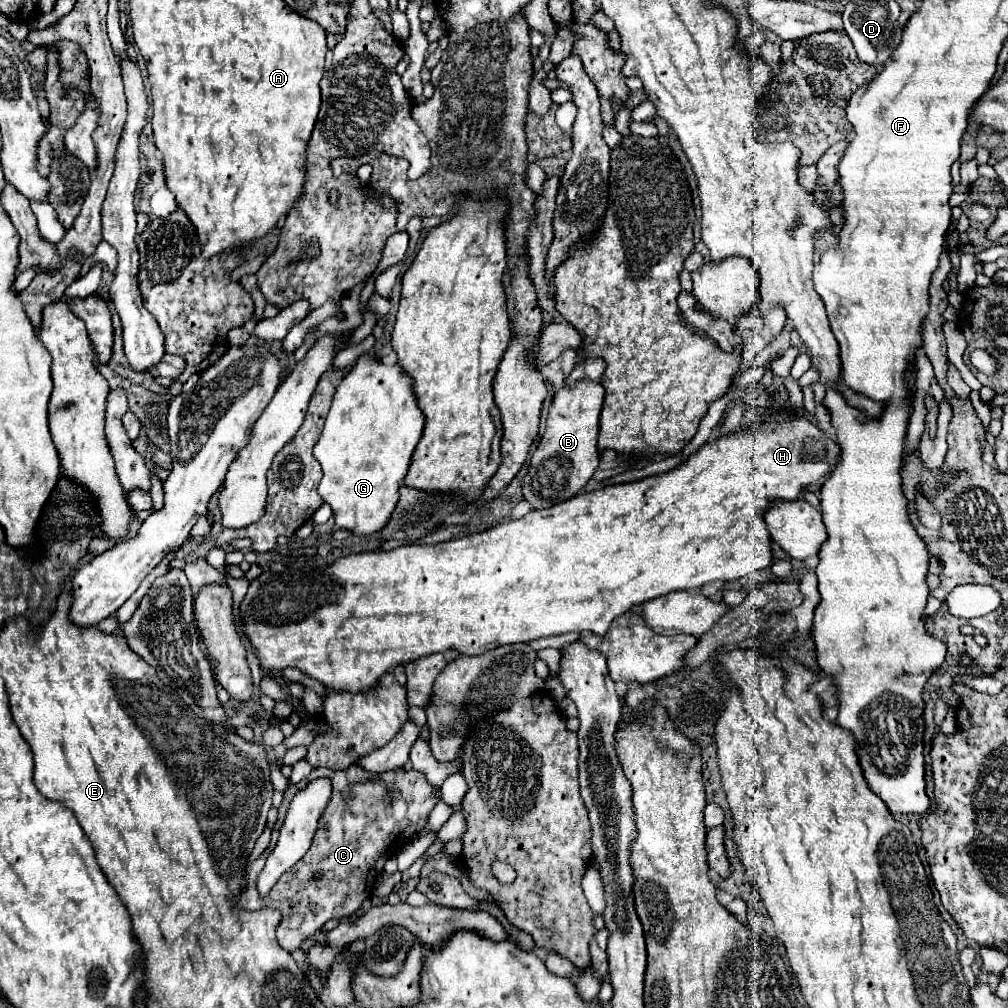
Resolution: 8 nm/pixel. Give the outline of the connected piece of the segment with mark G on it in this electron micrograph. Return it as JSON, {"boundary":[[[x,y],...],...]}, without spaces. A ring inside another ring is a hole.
{"boundary":[[[363,353],[357,357],[351,371],[343,377],[341,385],[333,395],[329,415],[325,419],[325,429],[317,441],[313,455],[323,469],[323,479],[319,483],[319,495],[331,505],[335,525],[341,529],[351,529],[355,535],[371,535],[383,529],[389,521],[393,507],[399,499],[399,487],[407,475],[411,455],[421,439],[425,425],[425,415],[417,405],[413,393],[413,381],[407,377],[399,363],[383,365],[379,357]]]}

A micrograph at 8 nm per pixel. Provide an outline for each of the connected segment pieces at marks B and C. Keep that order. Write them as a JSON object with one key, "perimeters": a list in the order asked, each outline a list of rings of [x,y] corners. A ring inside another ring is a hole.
{"perimeters":[[[[583,357],[565,377],[561,389],[553,395],[553,403],[547,415],[547,429],[531,457],[529,471],[523,479],[523,495],[533,509],[547,509],[563,503],[577,495],[599,463],[597,435],[599,435],[599,413],[603,407],[603,385],[601,375],[605,371],[601,357]],[[599,379],[599,381],[591,381]]],[[[351,765],[349,769],[343,771],[333,771],[333,769],[313,769],[311,775],[297,783],[289,785],[285,791],[285,799],[279,807],[279,819],[275,823],[271,843],[265,849],[265,853],[253,861],[247,867],[247,889],[239,897],[239,907],[247,911],[263,909],[263,907],[273,907],[279,909],[283,919],[281,925],[277,927],[277,939],[279,945],[293,953],[299,949],[299,945],[311,937],[317,929],[321,929],[329,919],[345,919],[353,915],[363,899],[371,893],[375,879],[381,875],[385,861],[393,855],[393,843],[405,841],[409,835],[415,837],[423,831],[429,813],[433,807],[441,801],[441,791],[433,787],[423,773],[411,769],[393,769],[389,773],[365,773],[363,769],[357,769]],[[327,777],[333,783],[333,797],[319,821],[319,829],[313,837],[311,849],[305,853],[305,857],[293,865],[287,873],[281,875],[281,879],[275,883],[275,887],[261,897],[257,891],[257,877],[265,867],[267,857],[275,849],[277,837],[279,837],[279,827],[287,815],[287,807],[293,799],[293,795],[301,789],[305,789],[313,779]],[[395,799],[405,799],[405,821],[397,821],[393,817],[393,803]],[[323,873],[323,883],[315,883],[313,875]]]]}

